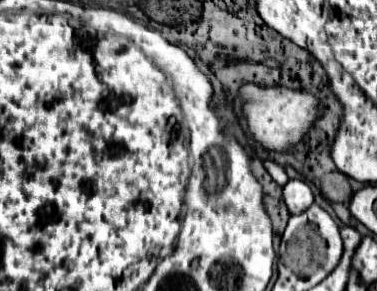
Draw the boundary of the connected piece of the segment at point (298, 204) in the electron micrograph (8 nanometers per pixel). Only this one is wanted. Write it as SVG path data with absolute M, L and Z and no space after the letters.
M289 180L283 186L283 198L291 214L303 214L303 210L307 210L307 206L313 204L311 188L301 180Z

